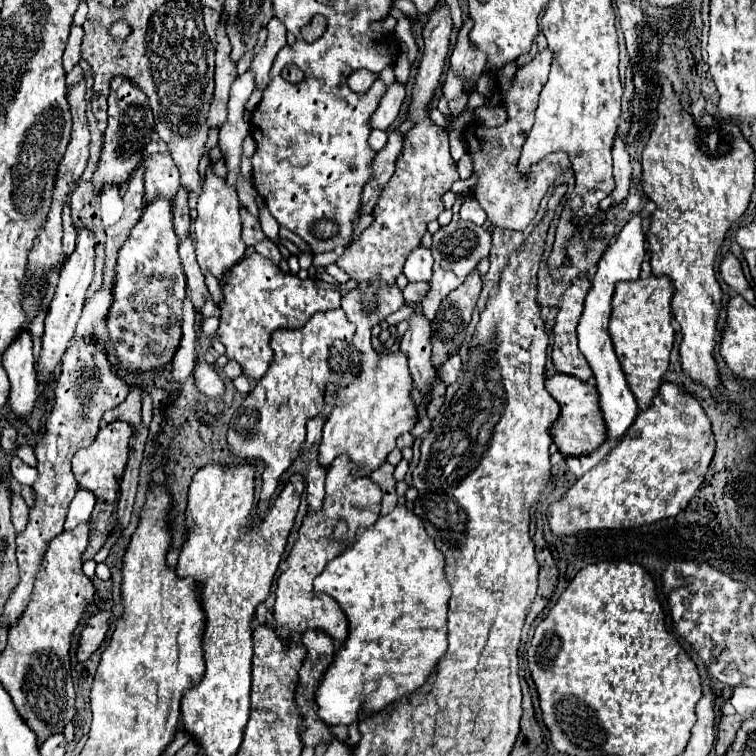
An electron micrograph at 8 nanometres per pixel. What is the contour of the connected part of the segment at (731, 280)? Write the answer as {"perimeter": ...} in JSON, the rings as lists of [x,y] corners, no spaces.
{"perimeter":[[[727,252],[725,258],[721,260],[719,274],[721,274],[721,278],[723,278],[737,294],[743,294],[743,292],[749,288],[749,282],[747,282],[747,278],[745,278],[743,272],[741,272],[741,264],[739,264],[739,260],[737,260],[731,252]]]}

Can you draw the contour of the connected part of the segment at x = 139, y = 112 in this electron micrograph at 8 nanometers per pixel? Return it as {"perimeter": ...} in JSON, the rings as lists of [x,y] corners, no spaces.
{"perimeter":[[[115,76],[111,80],[111,92],[107,98],[107,130],[105,130],[105,144],[101,150],[101,160],[97,166],[97,172],[93,176],[93,186],[97,192],[103,190],[107,184],[123,184],[127,182],[129,174],[141,164],[143,150],[151,142],[151,134],[155,132],[155,122],[151,114],[151,106],[147,102],[147,96],[141,92],[141,88],[135,82],[129,82],[129,78]]]}

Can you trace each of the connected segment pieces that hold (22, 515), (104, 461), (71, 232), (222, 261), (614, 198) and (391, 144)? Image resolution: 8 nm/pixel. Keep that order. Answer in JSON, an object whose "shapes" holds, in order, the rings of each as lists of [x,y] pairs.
{"shapes":[[[[13,496],[11,498],[11,522],[13,522],[13,528],[17,534],[21,530],[25,530],[27,518],[29,518],[29,506],[25,504],[25,500],[21,496]]],[[[111,422],[105,428],[99,430],[95,442],[87,448],[81,448],[75,456],[73,456],[73,474],[75,480],[79,482],[81,488],[85,490],[93,490],[95,494],[95,508],[89,520],[89,546],[83,554],[83,562],[91,560],[101,546],[105,544],[105,540],[109,538],[111,530],[117,524],[117,494],[119,494],[119,478],[123,476],[127,458],[129,458],[129,438],[131,438],[131,426],[127,422]]],[[[65,196],[65,206],[61,212],[61,218],[63,218],[63,252],[69,256],[75,250],[75,238],[77,238],[75,226],[71,222],[71,212],[69,212],[69,196]]],[[[209,164],[205,172],[203,192],[199,194],[199,202],[197,202],[197,220],[193,222],[193,234],[195,234],[195,246],[197,246],[197,262],[201,270],[209,270],[219,280],[233,264],[237,264],[237,260],[245,252],[245,244],[241,240],[239,208],[241,208],[241,202],[237,198],[235,188],[229,186],[225,178],[219,178],[213,172],[213,164]]],[[[615,136],[611,152],[613,152],[613,166],[615,166],[615,170],[613,170],[613,174],[615,174],[615,190],[605,200],[601,200],[601,204],[599,204],[601,210],[607,210],[613,204],[621,202],[627,196],[629,184],[631,184],[631,162],[629,162],[629,154],[627,154],[625,144],[621,142],[619,136]]],[[[389,130],[387,134],[389,134],[387,146],[381,152],[377,152],[377,156],[373,158],[373,166],[371,166],[373,168],[373,178],[367,182],[367,186],[363,190],[363,210],[361,210],[361,214],[369,214],[375,208],[375,204],[381,196],[381,190],[387,186],[389,178],[395,172],[395,160],[403,150],[403,134],[397,132],[397,130]]]]}

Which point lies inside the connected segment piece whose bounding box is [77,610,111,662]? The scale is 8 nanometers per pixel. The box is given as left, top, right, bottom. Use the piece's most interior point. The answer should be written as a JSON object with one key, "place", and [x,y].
{"place":[93,634]}

